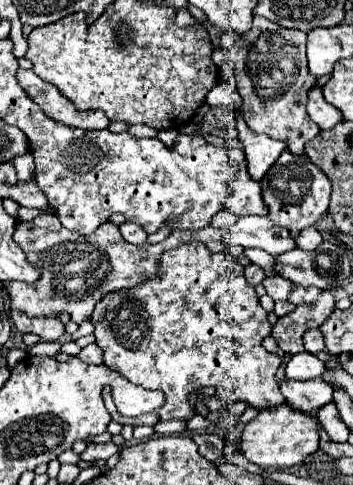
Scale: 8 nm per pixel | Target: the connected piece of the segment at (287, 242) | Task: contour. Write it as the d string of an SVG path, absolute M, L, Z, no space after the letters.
M239 217L237 223L223 233L229 245L257 247L271 255L279 255L297 247L289 229L271 225L269 217Z

